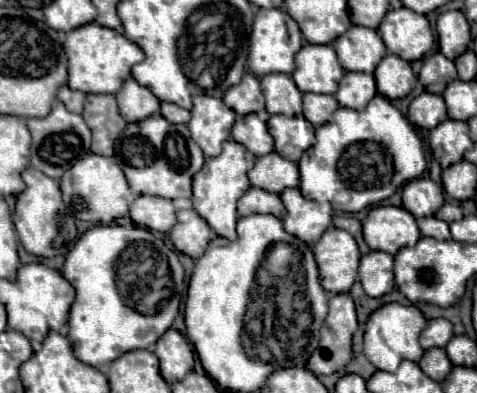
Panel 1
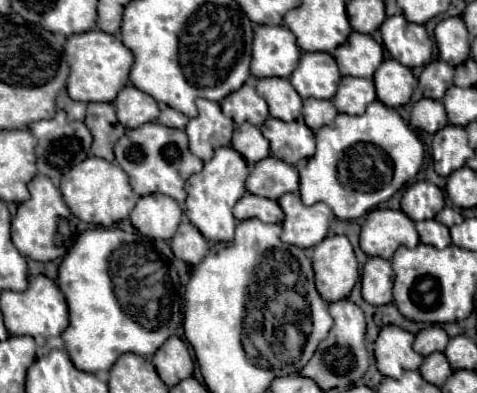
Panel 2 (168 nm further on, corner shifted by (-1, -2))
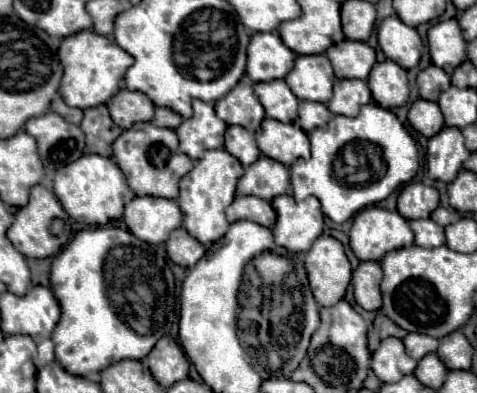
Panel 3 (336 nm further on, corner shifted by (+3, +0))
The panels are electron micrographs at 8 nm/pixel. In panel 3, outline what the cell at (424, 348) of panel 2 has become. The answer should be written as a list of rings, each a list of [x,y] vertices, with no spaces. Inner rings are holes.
[[[407,334],[403,338],[405,350],[413,360],[421,360],[425,354],[431,354],[437,350],[439,340],[437,338],[429,338],[427,334]]]

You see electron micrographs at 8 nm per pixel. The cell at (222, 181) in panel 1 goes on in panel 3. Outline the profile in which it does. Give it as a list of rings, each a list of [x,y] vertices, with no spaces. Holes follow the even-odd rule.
[[[205,150],[205,156],[193,166],[189,174],[181,178],[179,182],[181,194],[177,198],[177,204],[183,212],[183,226],[203,246],[211,246],[213,242],[225,236],[225,230],[229,228],[225,208],[235,198],[235,186],[241,174],[243,174],[241,162],[237,162],[237,158],[233,158],[227,150]]]

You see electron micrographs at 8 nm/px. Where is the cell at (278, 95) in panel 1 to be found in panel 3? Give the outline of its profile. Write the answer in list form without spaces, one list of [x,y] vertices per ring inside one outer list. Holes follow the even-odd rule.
[[[285,80],[257,82],[253,86],[253,90],[255,90],[255,96],[259,98],[259,102],[265,108],[269,118],[275,118],[279,122],[295,122],[299,100],[289,90]]]

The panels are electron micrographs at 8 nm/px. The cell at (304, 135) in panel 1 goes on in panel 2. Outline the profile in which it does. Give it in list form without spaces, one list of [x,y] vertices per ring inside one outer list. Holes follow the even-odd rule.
[[[267,118],[261,132],[271,144],[271,154],[287,164],[297,164],[301,158],[309,158],[315,152],[315,134],[305,122]]]

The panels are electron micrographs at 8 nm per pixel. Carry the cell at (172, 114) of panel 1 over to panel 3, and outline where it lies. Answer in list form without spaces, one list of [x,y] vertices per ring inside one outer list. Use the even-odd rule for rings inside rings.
[[[157,108],[155,110],[155,118],[153,118],[153,124],[155,126],[163,126],[163,128],[171,128],[175,130],[179,124],[181,124],[181,116],[169,108]]]

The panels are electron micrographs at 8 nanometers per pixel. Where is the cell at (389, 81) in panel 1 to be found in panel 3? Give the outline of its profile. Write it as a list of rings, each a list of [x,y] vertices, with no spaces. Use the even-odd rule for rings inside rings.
[[[393,60],[375,64],[367,78],[375,104],[383,108],[397,108],[409,100],[407,70],[397,66]]]

